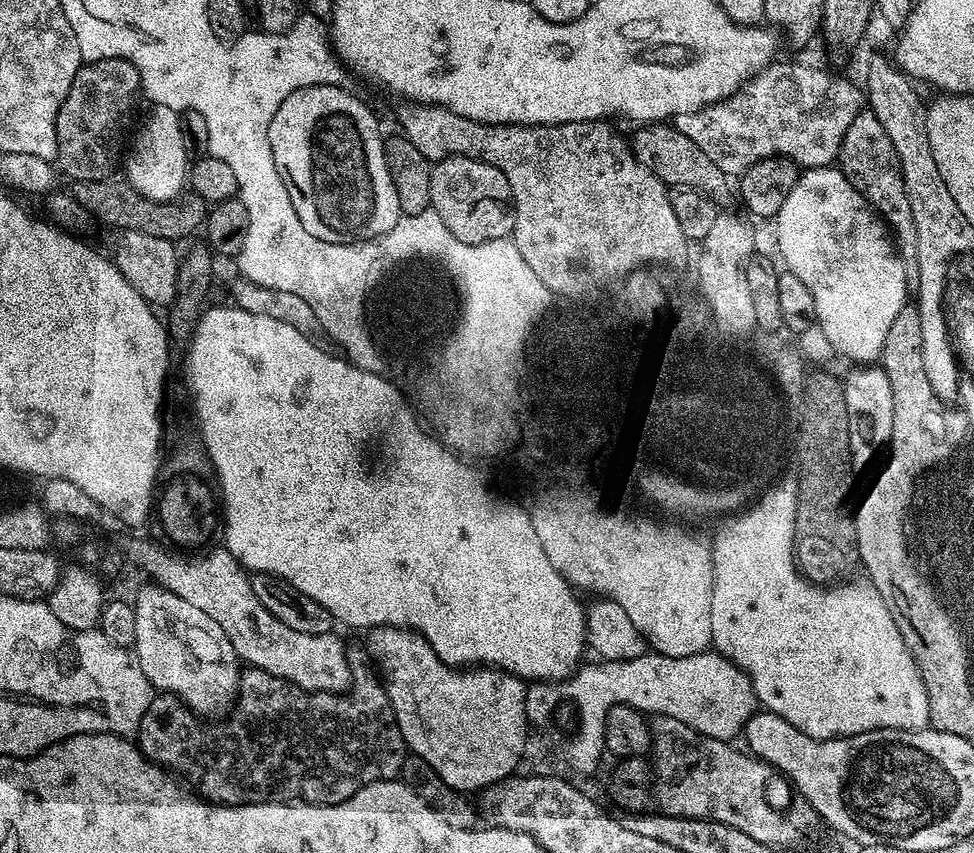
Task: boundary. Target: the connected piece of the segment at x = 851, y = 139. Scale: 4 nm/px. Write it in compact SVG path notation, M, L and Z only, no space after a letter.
M870 110L860 112L854 122L850 122L850 130L846 130L846 138L840 147L838 167L844 177L866 197L872 209L890 229L898 245L901 260L915 261L914 214L910 214L910 198L906 194L900 163L894 154L890 138L886 138L886 130L882 130L882 122L878 122L878 118Z

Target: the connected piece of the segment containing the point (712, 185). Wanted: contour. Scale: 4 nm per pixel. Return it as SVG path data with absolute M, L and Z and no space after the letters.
M648 124L642 127L630 140L632 152L648 170L655 174L665 187L676 190L691 190L703 193L719 209L730 210L736 194L729 176L679 128L670 124Z

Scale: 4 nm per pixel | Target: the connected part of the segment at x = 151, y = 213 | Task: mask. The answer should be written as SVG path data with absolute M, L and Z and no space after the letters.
M109 178L107 180L86 180L73 183L71 195L83 206L93 221L109 224L112 228L120 228L124 232L141 232L154 234L154 238L166 238L180 242L183 236L191 232L198 233L208 217L210 205L208 201L195 194L181 194L174 200L151 200L138 190L132 188L127 179Z

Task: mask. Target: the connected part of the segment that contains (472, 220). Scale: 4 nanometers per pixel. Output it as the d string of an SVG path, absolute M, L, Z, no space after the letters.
M451 156L435 161L430 174L430 198L438 218L454 234L468 244L485 244L491 240L506 240L512 235L516 223L514 213L508 208L506 174L498 166L465 156Z

